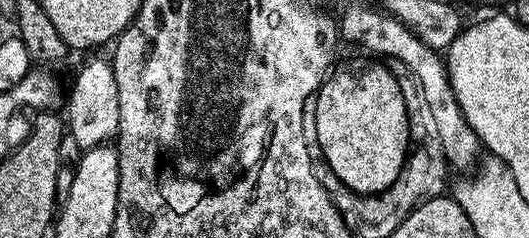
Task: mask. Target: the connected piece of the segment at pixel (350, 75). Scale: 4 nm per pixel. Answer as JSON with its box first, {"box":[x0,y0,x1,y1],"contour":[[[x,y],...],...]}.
{"box":[311,56,411,196],"contour":[[[369,56],[361,57],[365,58],[353,58],[341,67],[338,65],[322,82],[311,106],[311,130],[312,133],[313,130],[317,133],[315,146],[316,149],[317,146],[321,149],[330,172],[347,189],[354,190],[357,196],[372,196],[391,188],[391,184],[395,184],[395,180],[401,175],[401,169],[407,164],[411,154],[409,110],[405,107],[407,99],[401,91],[396,73],[392,69],[388,70],[384,61],[374,60]]]}

